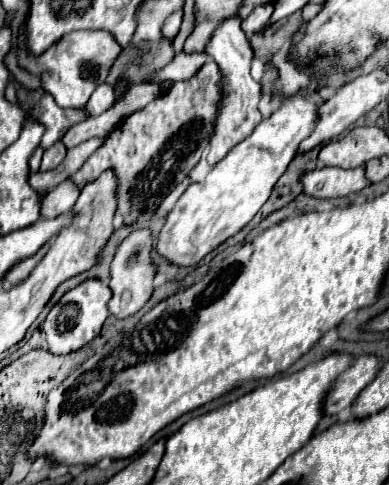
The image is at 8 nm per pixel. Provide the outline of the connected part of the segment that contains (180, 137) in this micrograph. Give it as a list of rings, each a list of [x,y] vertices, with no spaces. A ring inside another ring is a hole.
[[[208,59],[196,75],[192,75],[186,81],[176,81],[168,93],[162,93],[152,103],[148,103],[144,109],[132,113],[126,121],[122,121],[102,143],[102,147],[90,155],[90,159],[84,163],[84,167],[72,175],[72,181],[86,185],[88,181],[94,181],[104,169],[112,167],[116,171],[116,177],[120,181],[118,185],[118,209],[116,209],[116,227],[120,223],[126,225],[138,225],[144,213],[156,211],[162,201],[172,193],[184,177],[190,173],[190,169],[200,161],[204,149],[208,147],[210,135],[212,135],[212,121],[216,117],[220,101],[220,69],[216,61]]]

